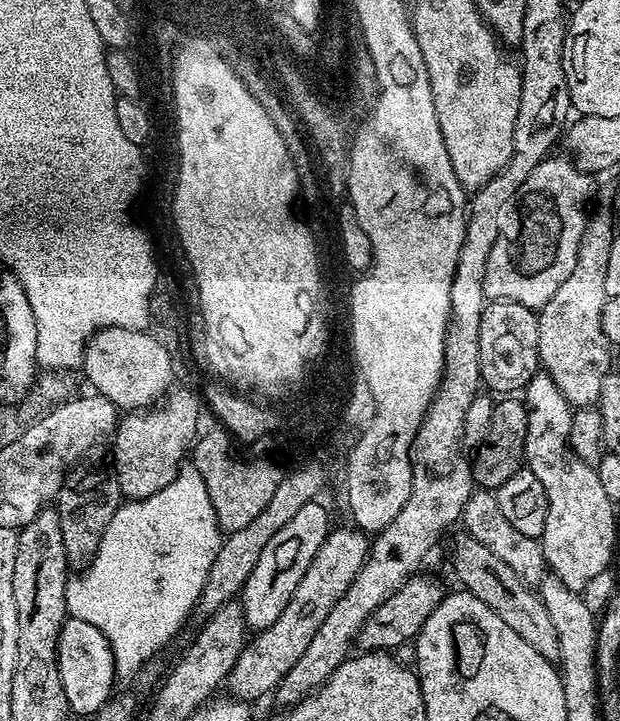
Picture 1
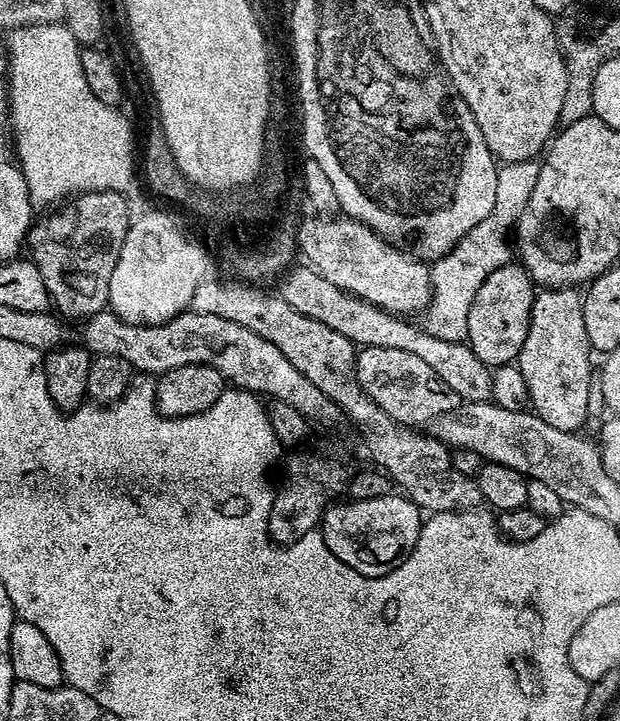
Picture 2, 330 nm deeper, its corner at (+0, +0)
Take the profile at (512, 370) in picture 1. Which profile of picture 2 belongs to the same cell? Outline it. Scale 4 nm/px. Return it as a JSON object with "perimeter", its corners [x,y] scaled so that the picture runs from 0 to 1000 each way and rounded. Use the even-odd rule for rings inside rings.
{"perimeter":[[[821,363],[797,374],[773,398],[758,423],[752,476],[789,510],[824,505],[837,495],[842,474],[848,474],[855,458],[865,406],[858,384],[837,363]]]}

